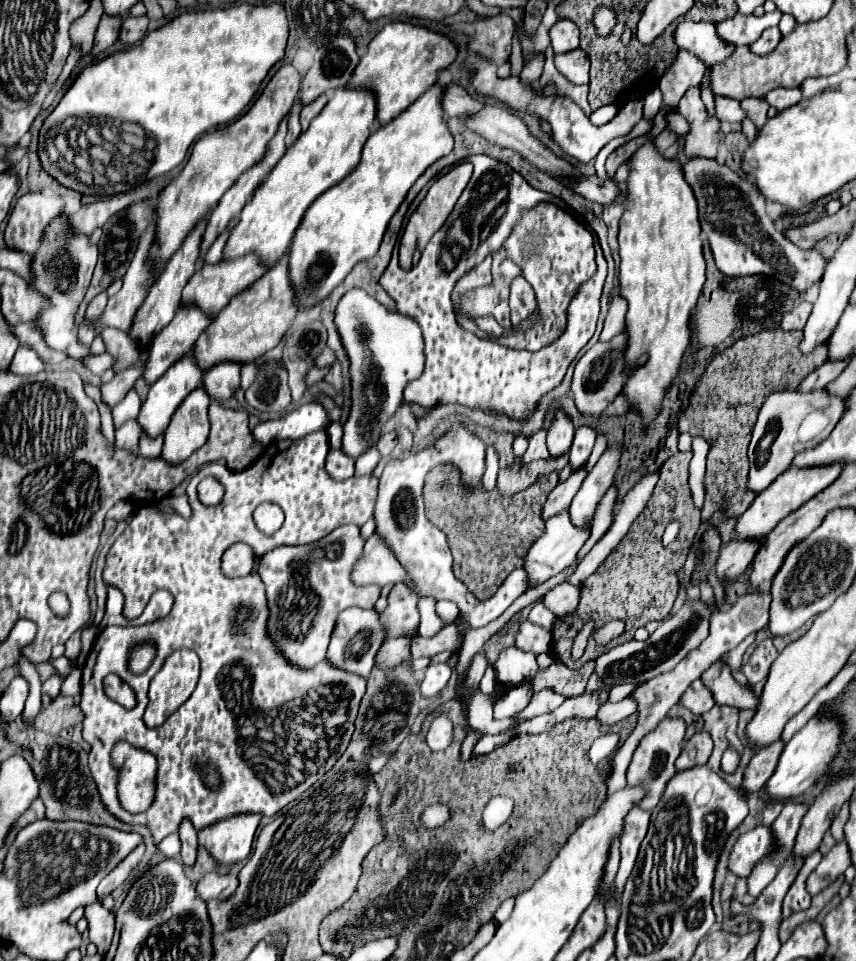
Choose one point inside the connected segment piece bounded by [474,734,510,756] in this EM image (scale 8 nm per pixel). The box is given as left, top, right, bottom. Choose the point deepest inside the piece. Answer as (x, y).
(487, 743)

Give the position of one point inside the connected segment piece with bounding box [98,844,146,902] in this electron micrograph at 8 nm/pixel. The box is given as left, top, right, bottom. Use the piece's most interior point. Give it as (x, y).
(128, 865)

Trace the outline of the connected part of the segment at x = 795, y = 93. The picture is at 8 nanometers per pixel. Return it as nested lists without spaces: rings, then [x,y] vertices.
[[[776,88],[772,92],[766,94],[766,102],[770,106],[774,106],[778,112],[782,112],[784,108],[790,108],[794,104],[798,104],[802,100],[802,92],[800,88]]]

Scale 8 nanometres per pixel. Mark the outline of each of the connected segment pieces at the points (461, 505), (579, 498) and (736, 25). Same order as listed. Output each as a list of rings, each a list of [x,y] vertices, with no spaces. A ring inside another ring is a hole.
[[[438,466],[426,476],[426,516],[432,524],[448,534],[454,556],[454,574],[478,600],[488,600],[514,568],[522,568],[528,548],[544,532],[540,510],[548,492],[556,484],[558,472],[552,472],[542,476],[528,490],[522,490],[514,496],[502,496],[498,490],[486,492],[482,484],[478,484],[472,494],[466,492],[454,466]]]
[[[612,446],[608,448],[602,458],[596,462],[592,472],[582,482],[580,490],[576,492],[572,504],[570,504],[570,520],[578,528],[590,528],[592,526],[592,514],[596,512],[596,506],[600,504],[600,498],[608,492],[614,480],[614,472],[618,468],[620,460],[620,448]]]
[[[774,10],[774,12],[768,12],[764,16],[744,16],[744,14],[736,14],[734,18],[728,18],[718,26],[718,34],[720,38],[724,40],[730,40],[734,42],[736,46],[742,46],[742,44],[752,44],[760,38],[760,34],[766,30],[766,28],[772,28],[780,22],[782,14],[780,10]]]

